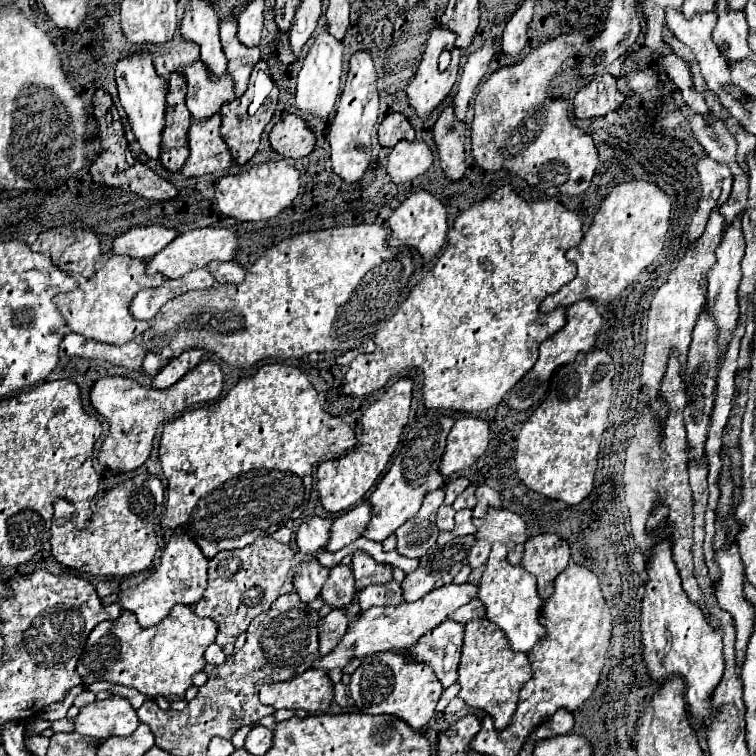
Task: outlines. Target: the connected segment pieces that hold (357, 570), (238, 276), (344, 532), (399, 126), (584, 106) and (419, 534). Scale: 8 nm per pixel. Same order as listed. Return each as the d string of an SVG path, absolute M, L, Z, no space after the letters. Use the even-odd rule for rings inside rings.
M356 550L352 556L352 572L356 578L356 592L370 584L388 584L392 580L392 564L380 564L364 550Z
M230 260L230 262L210 262L208 266L208 272L212 272L212 276L220 282L220 284L238 284L244 280L244 268Z
M368 500L356 504L354 508L344 512L342 516L338 516L332 524L332 536L328 542L328 550L336 552L336 550L348 546L350 542L358 540L364 534L364 530L368 528L370 518L372 518L372 510L370 510Z
M394 112L388 114L378 128L378 140L382 146L390 148L400 140L414 140L414 126L412 122L406 118L406 114L402 112Z
M600 74L586 86L582 86L574 96L574 116L586 120L616 110L624 102L624 94L618 90L616 84L616 76Z
M442 488L430 492L424 498L422 508L416 512L416 516L406 520L396 530L396 538L398 538L396 550L402 556L418 558L418 556L424 556L434 546L438 538L438 528L434 528L434 520L436 520L436 512L442 506L442 502L444 502Z

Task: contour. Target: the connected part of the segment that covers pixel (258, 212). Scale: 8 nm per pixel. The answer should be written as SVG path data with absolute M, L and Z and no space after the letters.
M284 160L264 162L258 166L252 166L248 172L222 176L216 184L216 202L222 216L258 222L258 220L274 218L280 210L290 206L290 202L298 194L298 188L300 188L300 174L294 166L286 164Z

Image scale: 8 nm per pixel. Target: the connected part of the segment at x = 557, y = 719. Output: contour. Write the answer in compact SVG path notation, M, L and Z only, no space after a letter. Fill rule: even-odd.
M562 708L548 722L544 722L542 726L538 726L538 730L532 732L532 736L528 738L528 744L536 744L542 738L550 738L550 736L558 736L558 734L568 734L572 730L572 726L574 726L572 712Z

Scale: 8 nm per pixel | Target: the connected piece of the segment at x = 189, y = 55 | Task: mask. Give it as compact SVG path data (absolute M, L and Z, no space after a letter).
M174 40L168 44L156 46L154 68L158 74L168 78L172 72L176 72L176 70L182 72L186 68L186 64L190 64L198 58L200 58L198 44L192 44L186 40Z

